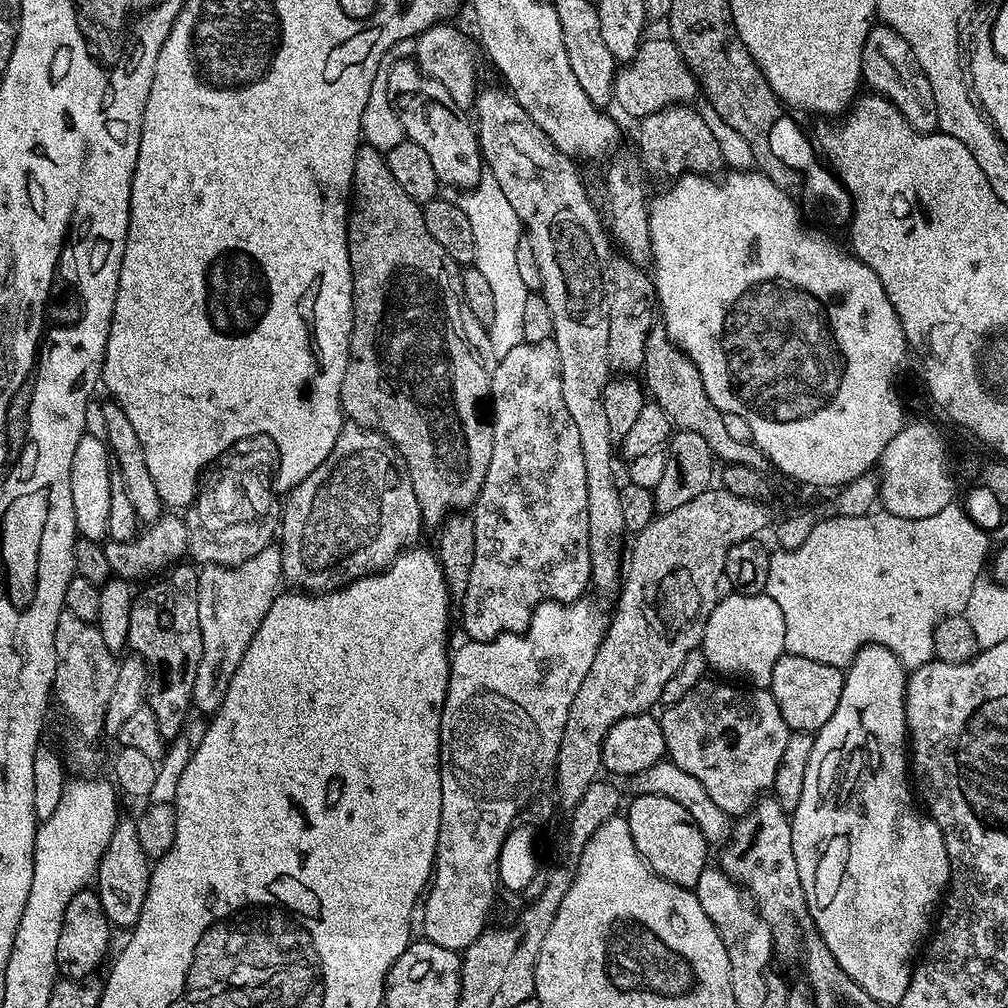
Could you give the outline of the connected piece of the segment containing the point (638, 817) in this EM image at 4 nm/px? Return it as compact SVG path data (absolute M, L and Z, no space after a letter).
M646 794L633 795L631 799L632 805L628 812L626 808L626 819L634 838L634 846L644 863L663 880L669 880L683 888L695 889L702 870L709 863L710 851L708 839L704 837L700 827L690 818L690 814L686 814L686 810L682 810L682 806L678 806L678 802L670 802L670 798Z

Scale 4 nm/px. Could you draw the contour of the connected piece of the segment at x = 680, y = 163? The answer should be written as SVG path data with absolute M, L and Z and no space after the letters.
M669 104L667 108L663 108L662 110L658 110L654 114L650 114L649 116L643 117L639 121L640 124L640 160L639 163L642 165L643 171L645 173L648 172L652 176L672 176L668 178L679 178L685 174L716 174L721 171L719 168L722 168L724 164L724 158L722 156L722 150L718 148L717 139L710 134L710 129L706 126L706 122L703 121L703 116L695 107L689 106L688 104Z

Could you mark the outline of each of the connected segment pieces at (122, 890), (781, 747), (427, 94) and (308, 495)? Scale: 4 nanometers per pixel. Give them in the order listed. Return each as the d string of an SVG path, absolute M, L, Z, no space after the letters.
M119 819L111 835L110 846L103 852L96 875L96 893L102 902L104 913L113 927L131 928L141 914L141 908L149 888L150 857L139 845L135 819Z
M711 678L700 680L698 686L694 686L694 690L690 690L690 694L678 698L678 702L667 705L663 709L664 713L659 713L658 719L662 726L664 750L667 759L671 760L673 764L676 764L682 770L686 770L686 774L694 774L694 778L698 778L698 782L702 782L703 789L706 790L706 794L710 794L710 798L714 801L714 806L718 806L718 810L722 810L730 818L739 818L746 815L758 803L761 796L771 789L774 782L774 774L778 774L778 762L786 750L786 742L790 730L782 718L782 710L778 710L778 702L774 702L774 698L768 688L757 688L755 686L740 686L744 688L735 688L732 685L735 683L724 683L728 684L719 684L718 681L711 680Z
M412 58L394 61L387 74L386 94L398 114L398 122L402 122L405 137L426 150L441 185L467 190L477 184L482 175L480 141L476 139L473 121L464 117L465 109L450 98L450 90L426 75Z
M346 422L338 434L338 442L334 442L334 450L326 454L326 462L287 493L288 500L282 504L282 519L278 524L278 547L282 554L282 570L284 571L283 583L296 590L303 590L309 594L319 594L321 592L335 592L338 588L347 588L353 580L360 580L363 576L372 576L375 572L383 572L394 563L397 556L401 555L409 546L415 545L420 536L422 521L420 518L420 507L418 498L414 498L414 486L410 486L408 471L404 469L404 457L399 456L396 447L388 441L381 432L374 428L364 428L361 424Z

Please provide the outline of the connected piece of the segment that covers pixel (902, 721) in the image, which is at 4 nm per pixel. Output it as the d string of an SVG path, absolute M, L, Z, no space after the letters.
M868 644L858 650L856 657L844 672L842 698L838 698L838 710L834 710L830 722L826 722L826 726L822 726L819 732L815 733L813 749L810 750L810 766L806 766L806 782L802 782L802 798L798 798L798 806L790 813L792 837L794 838L794 862L798 862L798 878L802 882L811 923L819 932L822 942L826 942L830 954L834 954L838 966L842 966L842 970L846 970L846 974L850 974L850 978L854 978L854 982L858 982L858 986L862 986L862 990L866 990L866 994L870 994L870 998L877 1000L881 1006L888 1006L888 1004L898 1006L902 1002L912 981L914 961L933 927L934 917L938 912L937 905L941 903L948 881L952 878L952 867L946 850L946 842L942 838L942 830L938 830L936 821L931 816L921 809L920 813L912 805L912 788L908 785L910 737L904 709L908 678L909 673L904 664L885 646Z

